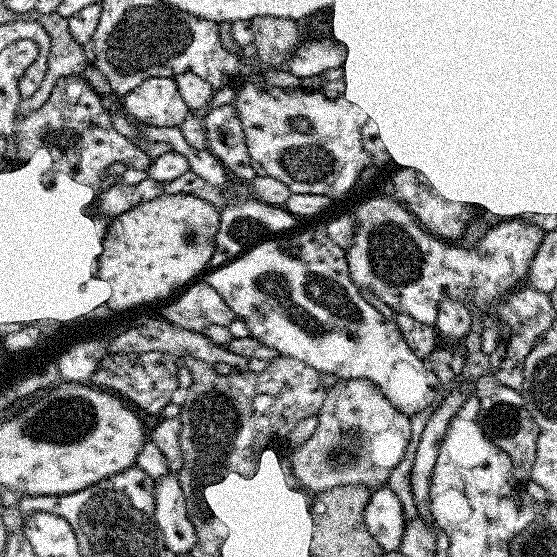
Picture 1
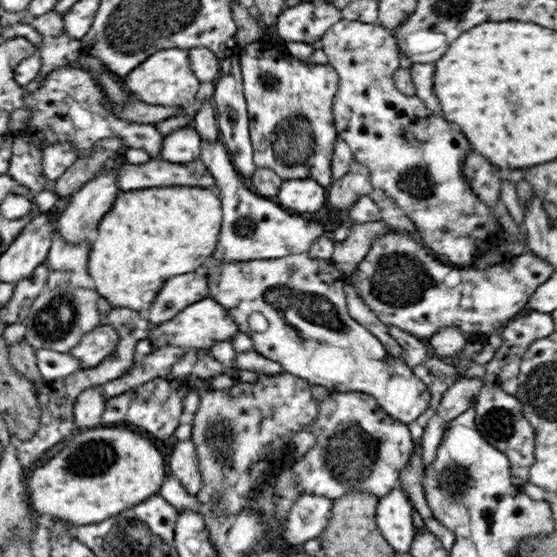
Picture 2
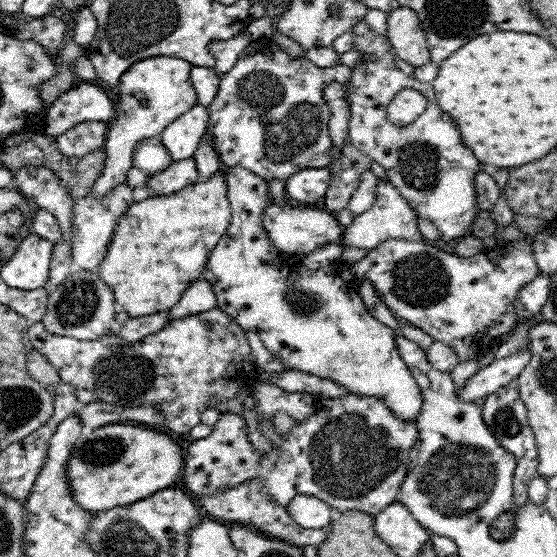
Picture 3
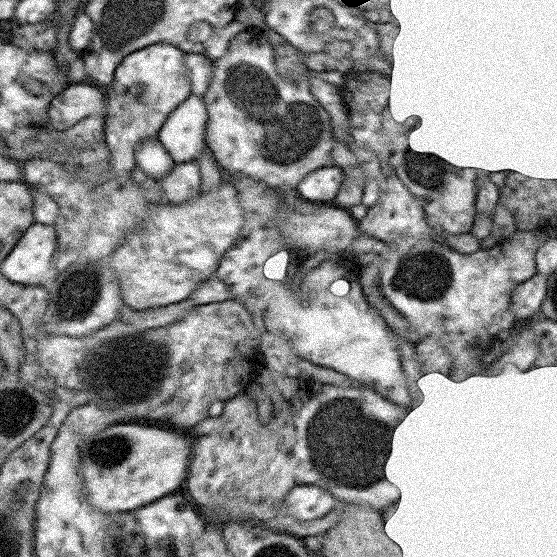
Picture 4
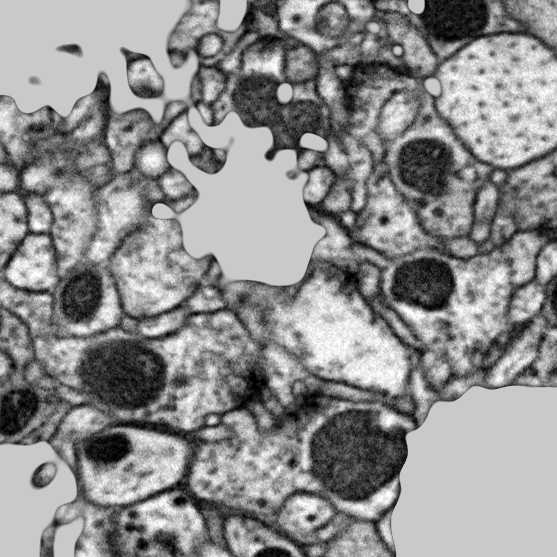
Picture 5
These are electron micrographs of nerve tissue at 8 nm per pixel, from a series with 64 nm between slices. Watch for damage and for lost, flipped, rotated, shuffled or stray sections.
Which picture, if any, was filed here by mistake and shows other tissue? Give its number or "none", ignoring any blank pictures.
none

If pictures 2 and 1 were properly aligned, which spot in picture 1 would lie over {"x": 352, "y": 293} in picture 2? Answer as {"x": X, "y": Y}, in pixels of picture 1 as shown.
{"x": 356, "y": 271}

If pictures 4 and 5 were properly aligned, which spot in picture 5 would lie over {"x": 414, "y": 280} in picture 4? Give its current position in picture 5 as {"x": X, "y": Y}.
{"x": 415, "y": 288}

